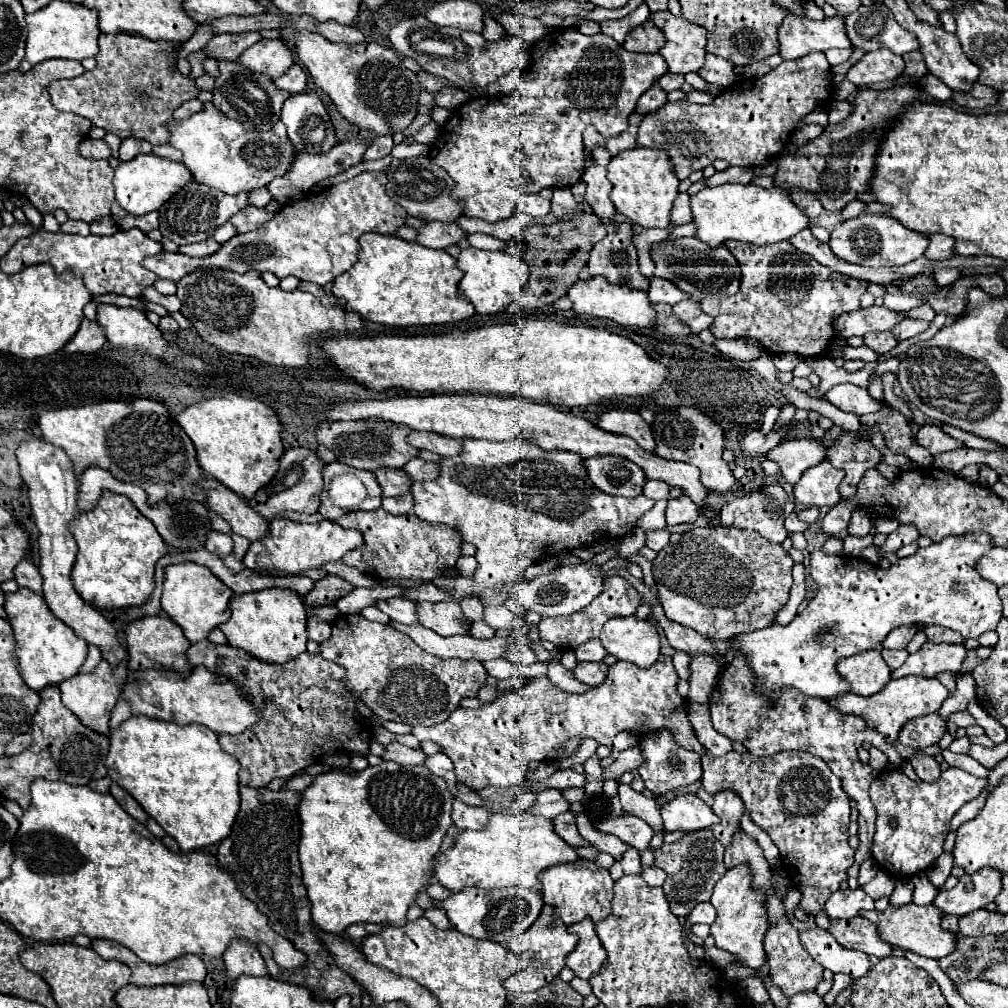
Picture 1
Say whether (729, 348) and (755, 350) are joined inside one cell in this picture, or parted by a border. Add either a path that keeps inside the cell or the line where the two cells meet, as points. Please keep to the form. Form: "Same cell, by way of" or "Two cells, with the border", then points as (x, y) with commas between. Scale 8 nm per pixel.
Same cell, by way of (742, 350)

